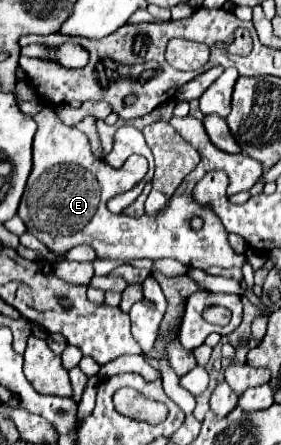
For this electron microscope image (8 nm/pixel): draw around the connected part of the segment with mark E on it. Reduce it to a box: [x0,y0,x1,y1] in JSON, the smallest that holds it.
[17,107,263,269]

